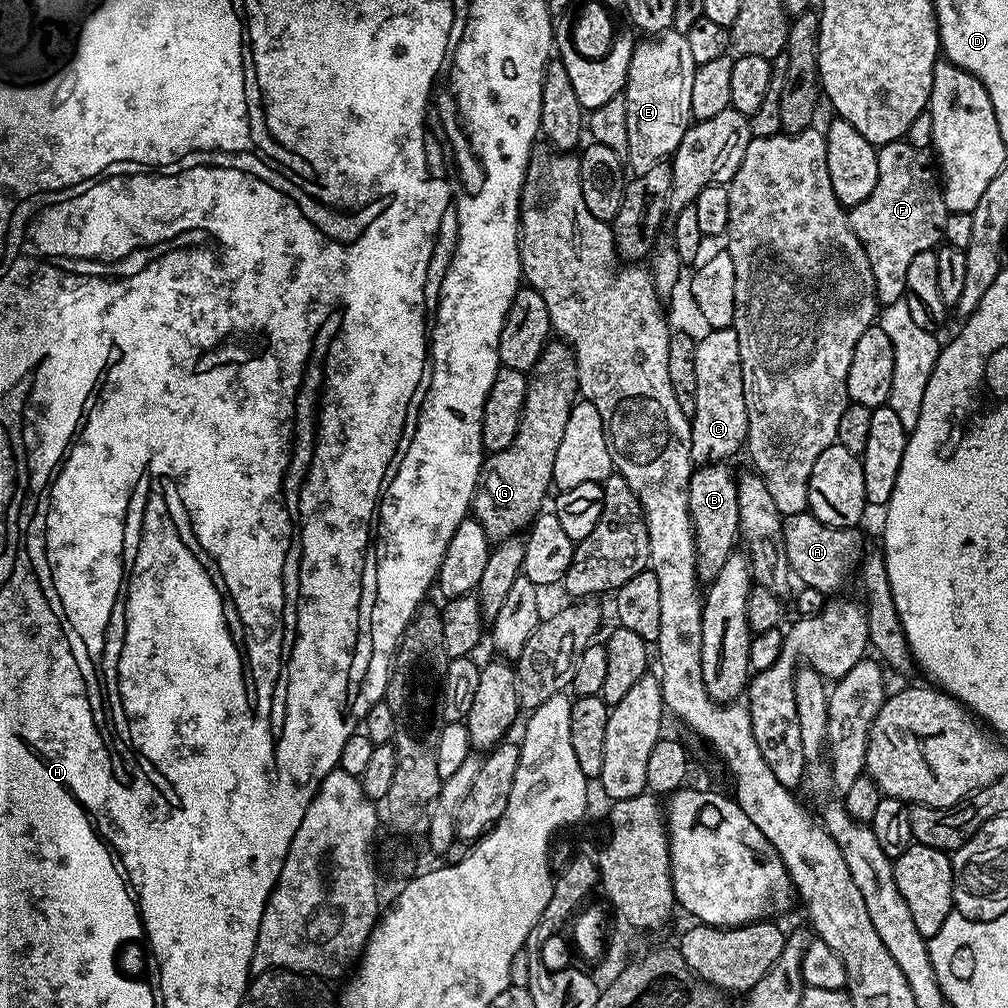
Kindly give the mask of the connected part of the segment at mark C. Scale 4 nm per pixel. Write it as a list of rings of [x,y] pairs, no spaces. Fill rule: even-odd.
[[[714,328],[697,339],[694,350],[694,375],[698,378],[696,413],[690,417],[690,454],[693,465],[727,461],[745,447],[748,439],[748,407],[744,401],[742,354],[738,354],[738,334],[731,328]]]

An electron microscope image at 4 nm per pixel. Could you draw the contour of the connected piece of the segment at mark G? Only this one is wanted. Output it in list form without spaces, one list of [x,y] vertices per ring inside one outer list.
[[[563,342],[545,344],[538,362],[532,367],[531,372],[527,373],[527,377],[526,402],[522,406],[518,434],[514,442],[506,446],[506,450],[491,453],[485,459],[484,467],[480,469],[480,485],[476,488],[470,509],[471,515],[483,526],[486,534],[496,542],[523,533],[545,507],[544,495],[547,494],[548,488],[553,487],[554,454],[558,454],[558,442],[562,442],[562,430],[566,430],[570,410],[575,406],[580,390],[576,354]]]

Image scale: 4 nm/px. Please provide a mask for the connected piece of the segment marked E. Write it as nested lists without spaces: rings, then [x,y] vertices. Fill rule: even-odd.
[[[661,32],[633,47],[622,93],[626,102],[626,164],[633,173],[645,172],[650,166],[667,161],[678,150],[686,130],[692,127],[690,94],[694,94],[697,67],[690,54],[690,42],[682,32]]]

